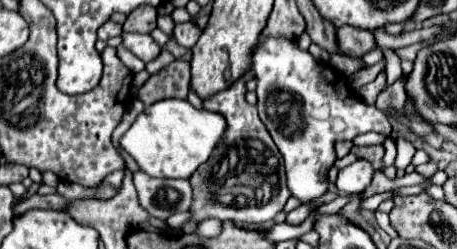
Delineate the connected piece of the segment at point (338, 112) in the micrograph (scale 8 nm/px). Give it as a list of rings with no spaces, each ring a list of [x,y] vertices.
[[[286,38],[264,40],[264,44],[252,56],[252,70],[256,72],[256,80],[258,80],[256,94],[258,94],[260,120],[268,128],[274,144],[278,146],[284,158],[288,190],[302,204],[310,204],[316,198],[320,198],[324,192],[328,192],[328,170],[336,160],[336,152],[334,152],[336,140],[352,140],[354,136],[370,130],[382,132],[386,136],[390,136],[392,132],[392,122],[382,110],[370,104],[362,104],[362,100],[358,100],[356,94],[350,94],[350,86],[346,78],[342,80],[340,74],[336,76],[336,72],[332,72],[328,66],[318,64],[310,52],[300,50],[298,44],[292,40]]]

